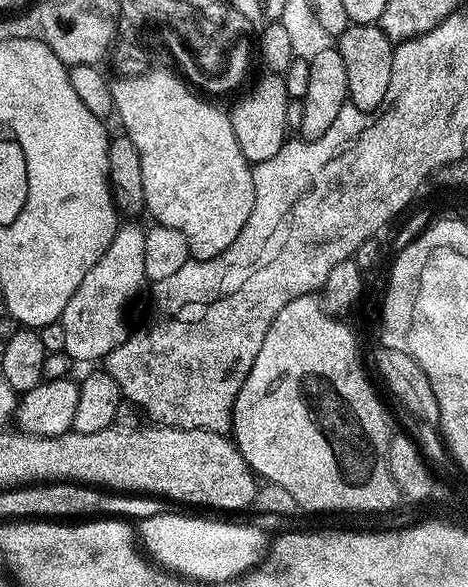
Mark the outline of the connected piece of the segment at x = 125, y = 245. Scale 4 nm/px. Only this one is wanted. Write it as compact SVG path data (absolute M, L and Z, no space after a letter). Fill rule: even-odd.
M136 222L124 223L117 227L110 246L106 246L102 258L90 266L86 278L82 278L82 286L74 290L70 302L66 302L66 310L62 310L60 315L58 323L62 330L66 330L63 351L74 362L103 361L129 338L130 327L124 315L132 299L146 287L146 231L143 227L139 228Z

